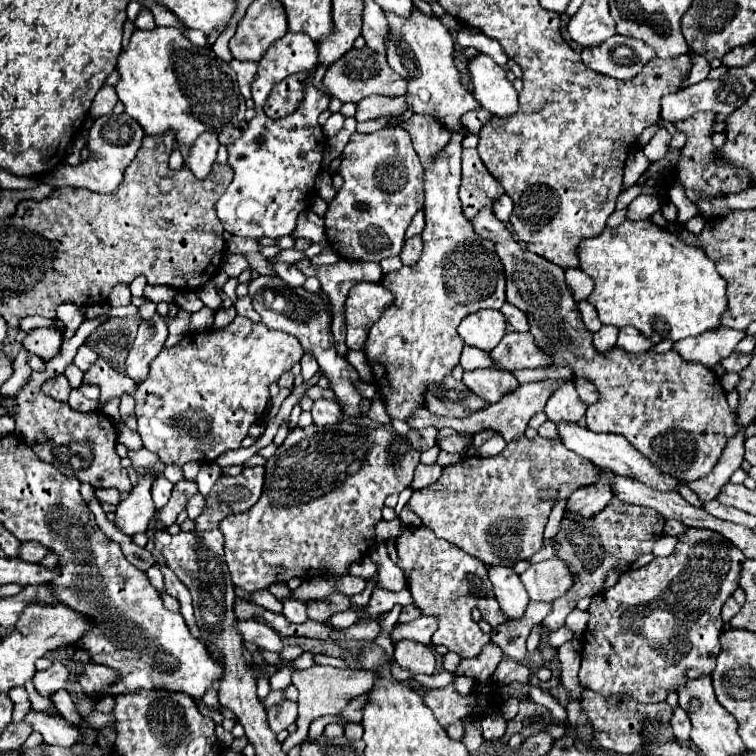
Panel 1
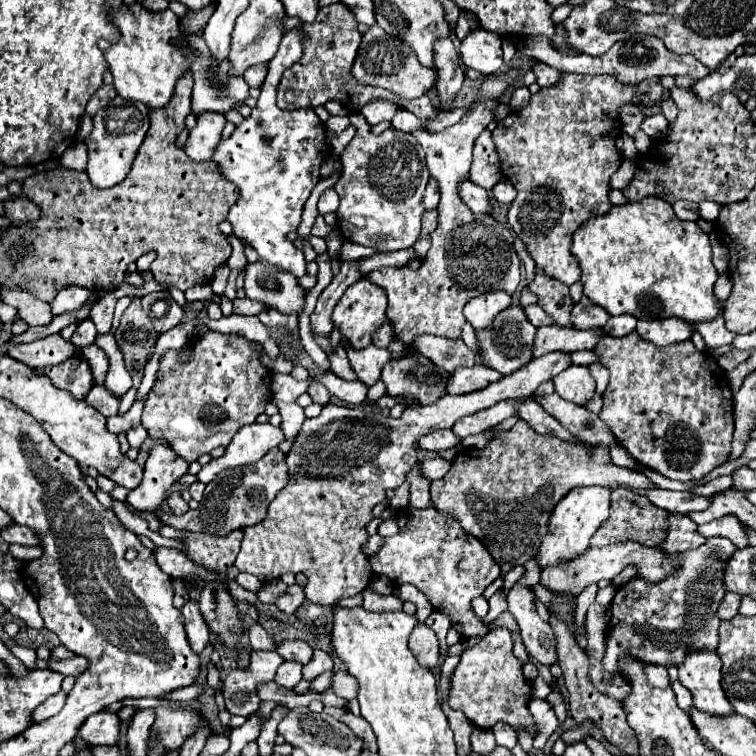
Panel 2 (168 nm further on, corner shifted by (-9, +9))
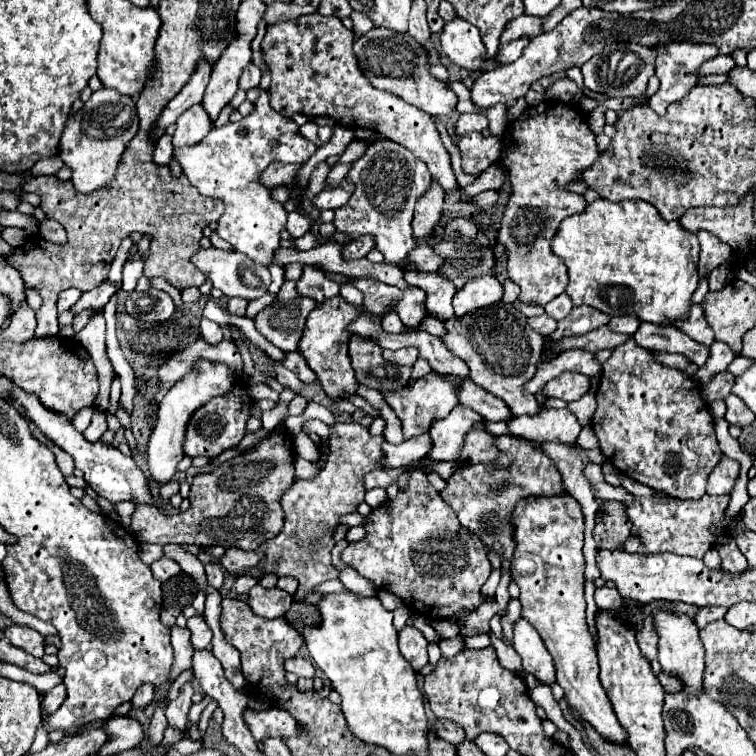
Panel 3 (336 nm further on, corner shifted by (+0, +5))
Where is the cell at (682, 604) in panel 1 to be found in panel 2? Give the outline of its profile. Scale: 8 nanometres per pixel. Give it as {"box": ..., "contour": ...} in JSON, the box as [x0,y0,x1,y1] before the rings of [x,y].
{"box":[601,538,739,676],"contour":[[[709,538],[707,544],[691,552],[679,552],[671,560],[679,560],[679,572],[659,580],[659,584],[647,584],[639,576],[617,588],[611,602],[611,620],[605,636],[605,656],[601,660],[603,670],[621,676],[621,656],[631,656],[643,664],[679,666],[683,660],[703,648],[717,650],[719,646],[719,616],[717,608],[725,596],[723,572],[727,560],[739,548],[727,538]]]}

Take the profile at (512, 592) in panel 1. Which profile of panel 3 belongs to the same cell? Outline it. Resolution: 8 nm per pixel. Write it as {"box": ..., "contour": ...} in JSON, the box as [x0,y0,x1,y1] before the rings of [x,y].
{"box":[512,618,556,686],"contour":[[[520,618],[514,624],[514,640],[512,640],[512,646],[522,656],[524,672],[532,674],[540,684],[552,686],[556,682],[552,656],[546,650],[546,646],[544,646],[542,638],[538,636],[538,632],[530,626],[530,622],[526,622],[526,620]]]}

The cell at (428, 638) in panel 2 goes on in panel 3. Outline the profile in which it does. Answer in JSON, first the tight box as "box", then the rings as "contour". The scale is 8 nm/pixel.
{"box":[398,624,428,672],"contour":[[[408,624],[398,632],[398,638],[400,638],[400,652],[410,662],[410,666],[416,672],[424,668],[428,664],[428,652],[426,652],[428,640],[422,636],[422,632]]]}

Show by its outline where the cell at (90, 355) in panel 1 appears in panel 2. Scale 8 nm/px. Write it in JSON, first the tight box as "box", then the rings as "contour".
{"box":[71,318,97,348],"contour":[[[87,318],[87,320],[83,320],[83,322],[77,326],[71,342],[73,342],[75,346],[79,346],[79,348],[85,348],[85,346],[89,346],[91,342],[95,342],[95,334],[97,334],[95,324]]]}

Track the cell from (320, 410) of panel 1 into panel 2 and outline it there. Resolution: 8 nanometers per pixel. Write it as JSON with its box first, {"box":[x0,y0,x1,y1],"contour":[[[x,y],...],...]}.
{"box":[307,382,331,406],"contour":[[[313,382],[313,384],[309,386],[307,392],[311,394],[313,402],[319,404],[319,406],[327,406],[327,404],[331,402],[331,394],[329,394],[329,390],[327,390],[323,384],[319,384],[319,382]]]}

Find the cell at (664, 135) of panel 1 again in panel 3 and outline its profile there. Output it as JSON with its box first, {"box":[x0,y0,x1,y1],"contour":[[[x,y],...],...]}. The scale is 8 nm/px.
{"box":[648,42,718,114],"contour":[[[674,42],[674,44],[658,44],[656,48],[658,56],[656,56],[656,76],[660,80],[660,88],[656,94],[652,94],[648,98],[648,104],[654,112],[664,114],[666,108],[670,106],[670,102],[678,102],[680,98],[684,98],[690,88],[694,88],[700,80],[698,68],[706,62],[712,60],[714,56],[718,56],[718,48],[714,48],[712,44],[690,44],[690,42]]]}

